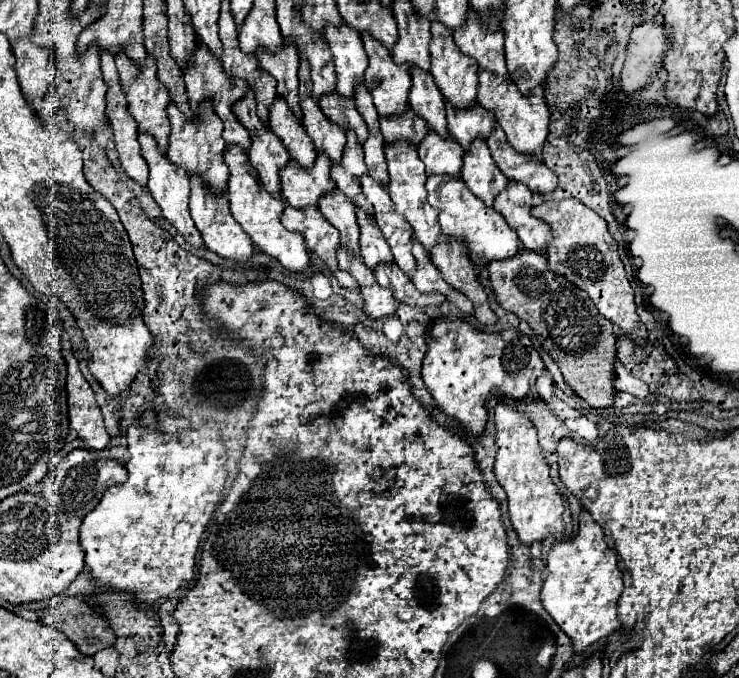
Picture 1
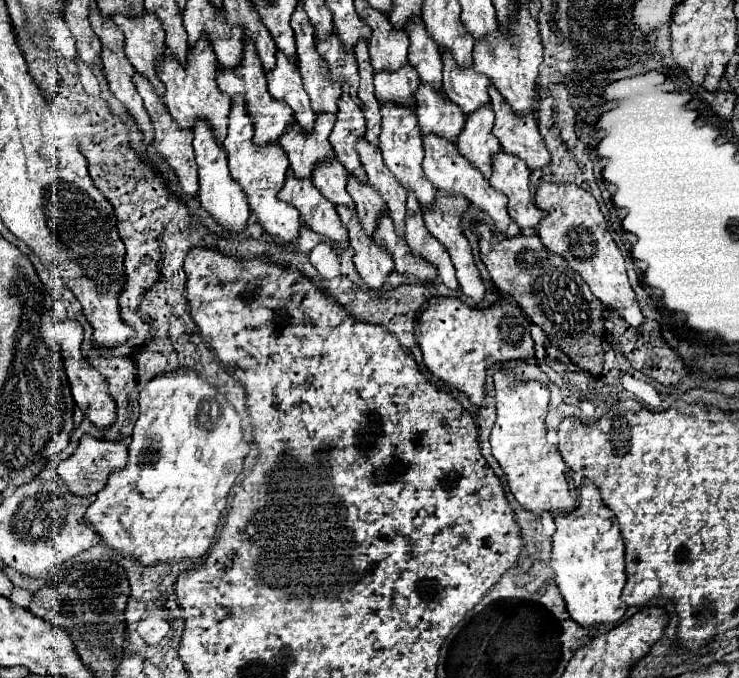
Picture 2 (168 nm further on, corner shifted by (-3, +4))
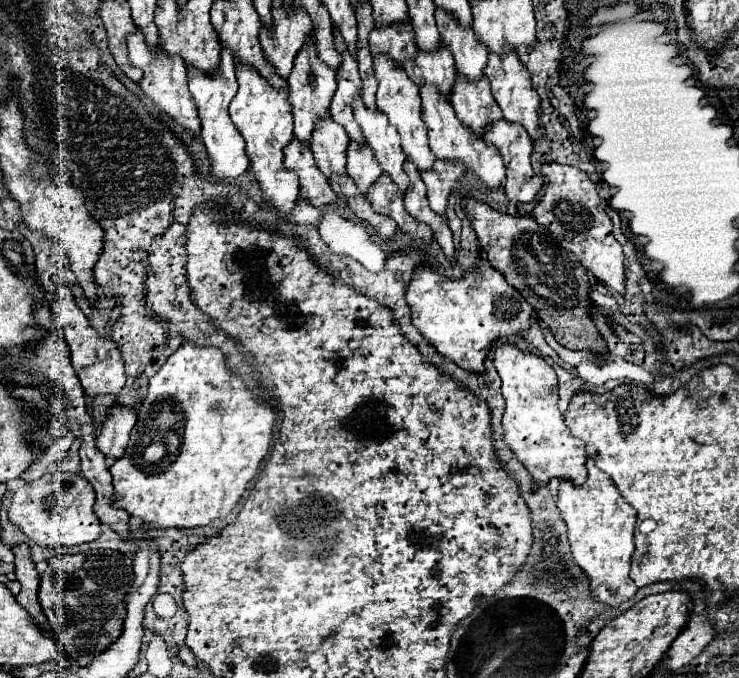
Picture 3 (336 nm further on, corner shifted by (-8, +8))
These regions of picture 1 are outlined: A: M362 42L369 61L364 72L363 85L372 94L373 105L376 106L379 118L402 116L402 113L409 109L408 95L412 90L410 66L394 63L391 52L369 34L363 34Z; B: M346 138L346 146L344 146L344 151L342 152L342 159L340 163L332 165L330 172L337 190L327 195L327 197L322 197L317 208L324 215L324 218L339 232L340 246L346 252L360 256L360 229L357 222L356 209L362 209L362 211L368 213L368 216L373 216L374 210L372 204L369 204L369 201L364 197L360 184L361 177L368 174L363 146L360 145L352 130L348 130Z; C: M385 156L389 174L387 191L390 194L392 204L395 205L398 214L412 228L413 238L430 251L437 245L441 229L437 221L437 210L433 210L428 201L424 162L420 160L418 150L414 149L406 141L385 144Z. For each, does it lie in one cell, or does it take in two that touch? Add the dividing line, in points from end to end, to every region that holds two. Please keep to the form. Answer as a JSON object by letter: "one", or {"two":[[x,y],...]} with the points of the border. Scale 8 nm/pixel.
{"A":"one","B":{"two":[[337,190],[347,198],[357,208]]},"C":"one"}

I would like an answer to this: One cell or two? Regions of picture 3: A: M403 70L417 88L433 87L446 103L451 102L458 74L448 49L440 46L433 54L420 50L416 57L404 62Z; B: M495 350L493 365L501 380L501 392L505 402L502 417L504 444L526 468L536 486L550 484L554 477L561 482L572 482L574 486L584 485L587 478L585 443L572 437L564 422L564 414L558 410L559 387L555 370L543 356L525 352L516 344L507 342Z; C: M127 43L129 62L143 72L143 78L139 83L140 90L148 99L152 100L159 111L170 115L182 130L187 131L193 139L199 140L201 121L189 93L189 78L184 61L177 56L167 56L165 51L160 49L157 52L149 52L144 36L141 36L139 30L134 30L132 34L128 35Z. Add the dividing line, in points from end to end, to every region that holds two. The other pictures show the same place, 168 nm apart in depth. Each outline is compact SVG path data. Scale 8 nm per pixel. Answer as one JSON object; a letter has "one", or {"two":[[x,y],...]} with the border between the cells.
{"A":"one","B":"one","C":"one"}

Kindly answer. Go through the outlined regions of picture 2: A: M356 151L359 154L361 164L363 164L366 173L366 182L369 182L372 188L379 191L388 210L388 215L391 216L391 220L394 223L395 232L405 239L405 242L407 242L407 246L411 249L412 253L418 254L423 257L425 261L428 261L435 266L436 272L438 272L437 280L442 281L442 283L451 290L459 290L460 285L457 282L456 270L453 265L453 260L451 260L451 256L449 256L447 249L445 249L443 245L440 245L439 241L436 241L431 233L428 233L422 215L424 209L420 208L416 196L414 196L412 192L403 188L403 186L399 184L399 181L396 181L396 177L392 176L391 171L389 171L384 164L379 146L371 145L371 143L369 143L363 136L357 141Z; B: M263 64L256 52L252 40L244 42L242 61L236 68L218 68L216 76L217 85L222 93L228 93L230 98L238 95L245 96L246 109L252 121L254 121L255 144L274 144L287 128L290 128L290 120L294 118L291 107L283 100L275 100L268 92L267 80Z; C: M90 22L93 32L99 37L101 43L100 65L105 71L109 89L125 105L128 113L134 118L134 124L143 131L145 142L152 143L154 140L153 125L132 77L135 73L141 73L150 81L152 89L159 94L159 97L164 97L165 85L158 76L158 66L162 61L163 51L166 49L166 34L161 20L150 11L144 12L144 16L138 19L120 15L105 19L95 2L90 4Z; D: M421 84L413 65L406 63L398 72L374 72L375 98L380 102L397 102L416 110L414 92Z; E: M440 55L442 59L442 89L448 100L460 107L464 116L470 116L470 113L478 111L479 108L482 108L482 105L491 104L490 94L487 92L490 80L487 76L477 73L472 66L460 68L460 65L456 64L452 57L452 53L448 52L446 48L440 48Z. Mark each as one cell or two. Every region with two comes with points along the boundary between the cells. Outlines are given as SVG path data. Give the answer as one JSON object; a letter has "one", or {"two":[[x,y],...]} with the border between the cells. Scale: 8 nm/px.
{"A":{"two":[[409,191],[405,199],[404,237]]},"B":"one","C":{"two":[[109,19],[122,31],[124,36],[123,49],[126,59],[136,72]]},"D":"one","E":"one"}

